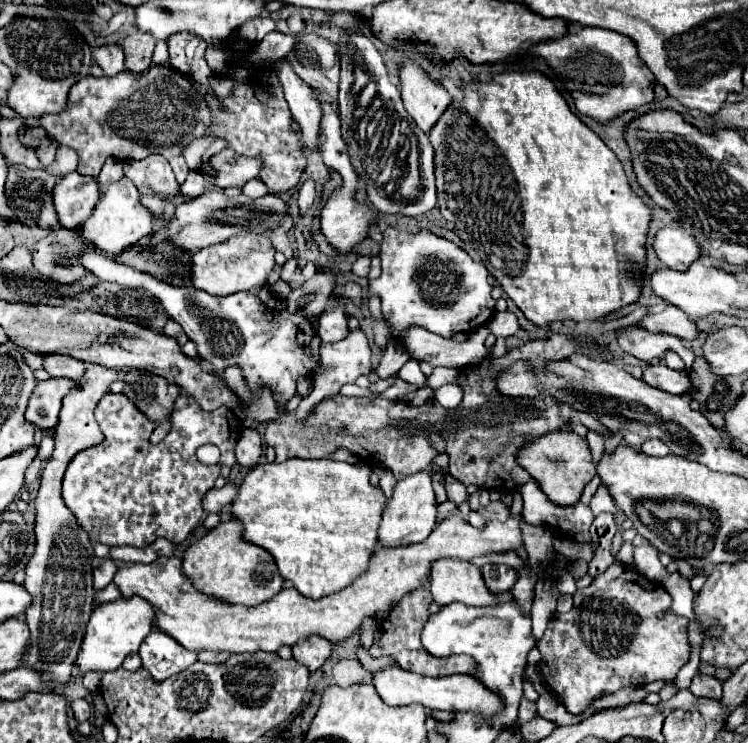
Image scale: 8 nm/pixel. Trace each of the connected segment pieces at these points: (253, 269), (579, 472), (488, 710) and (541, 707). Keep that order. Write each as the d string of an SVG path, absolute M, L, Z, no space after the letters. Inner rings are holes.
M253 233L233 235L223 243L197 251L191 257L191 281L195 287L211 295L225 297L237 291L247 291L251 287L263 285L273 265L275 265L275 249L265 235L253 235Z
M551 431L537 437L533 443L519 447L517 463L537 481L541 491L561 507L575 505L583 493L583 487L595 477L595 463L585 437L573 431Z
M387 665L373 673L373 687L383 703L391 707L413 705L419 703L425 709L441 709L441 711L479 711L483 715L495 715L499 707L499 695L487 691L483 683L473 679L471 675L447 675L447 677L423 677L417 673L403 671L397 665Z
M527 665L525 673L531 675L531 679L535 681L533 687L539 691L539 701L537 701L537 713L539 713L539 717L543 717L547 721L553 721L557 727L561 727L561 725L575 725L575 723L581 721L579 715L575 717L575 715L567 713L563 703L559 699L555 699L555 695L551 695L547 691L547 687L539 679L539 673L537 673L535 665Z

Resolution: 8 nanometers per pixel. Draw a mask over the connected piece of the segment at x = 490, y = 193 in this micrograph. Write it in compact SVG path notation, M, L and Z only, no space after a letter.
M501 73L495 75L491 83L467 83L463 87L463 103L459 107L449 107L439 123L431 129L429 141L435 149L435 175L437 175L437 203L441 207L441 215L453 227L453 231L461 237L467 247L481 257L489 275L503 287L507 297L523 311L525 319L529 319L537 327L551 325L553 321L593 321L617 313L619 309L637 303L643 287L645 265L647 265L647 233L651 223L651 207L643 203L643 199L631 189L627 175L623 171L617 155L595 135L587 125L579 121L579 117L567 107L567 101L555 89L555 85L541 73Z

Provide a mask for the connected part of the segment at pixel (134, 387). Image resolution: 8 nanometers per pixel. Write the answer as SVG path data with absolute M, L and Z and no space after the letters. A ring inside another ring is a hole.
M131 369L123 377L125 387L123 395L137 405L151 421L157 421L159 427L153 433L153 443L159 443L167 431L169 431L169 421L167 415L179 395L179 387L171 385L167 379L153 375L149 371L139 371Z

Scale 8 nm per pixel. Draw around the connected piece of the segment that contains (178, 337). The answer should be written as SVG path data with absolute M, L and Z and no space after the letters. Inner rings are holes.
M167 321L167 325L165 325L163 331L165 331L167 337L173 337L179 345L187 343L187 335L183 335L183 329L179 327L179 323L175 323L175 321Z

